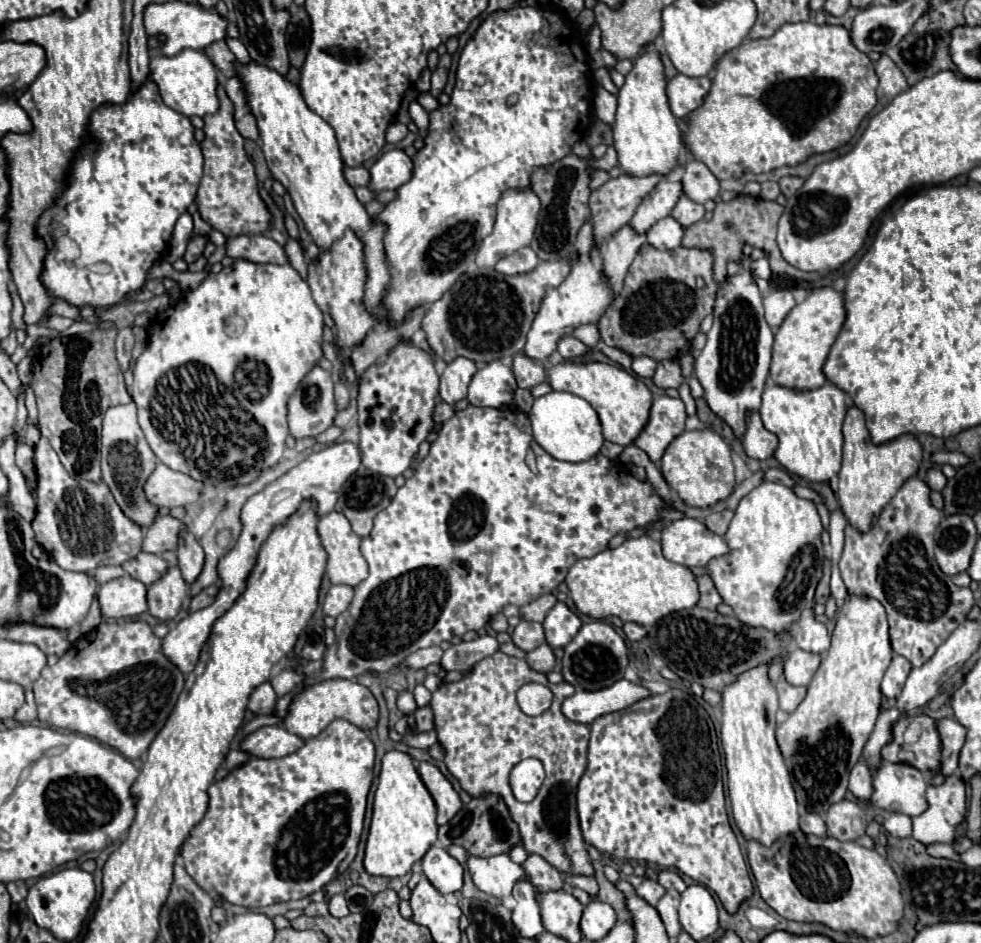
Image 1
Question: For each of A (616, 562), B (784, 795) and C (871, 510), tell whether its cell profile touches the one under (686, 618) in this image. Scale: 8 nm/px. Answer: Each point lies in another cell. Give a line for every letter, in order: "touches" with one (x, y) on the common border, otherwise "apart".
A: touches (671, 613)
B: touches (747, 671)
C: apart

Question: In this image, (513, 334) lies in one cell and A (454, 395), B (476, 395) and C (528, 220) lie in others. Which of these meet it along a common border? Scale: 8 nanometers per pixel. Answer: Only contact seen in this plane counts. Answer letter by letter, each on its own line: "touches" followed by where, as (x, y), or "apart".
A: touches (464, 357)
B: touches (494, 360)
C: touches (483, 266)

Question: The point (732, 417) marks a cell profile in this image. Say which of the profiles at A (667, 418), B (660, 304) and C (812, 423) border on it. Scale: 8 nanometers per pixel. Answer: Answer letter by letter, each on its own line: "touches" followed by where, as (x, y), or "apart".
A: apart
B: touches (715, 298)
C: touches (761, 395)

